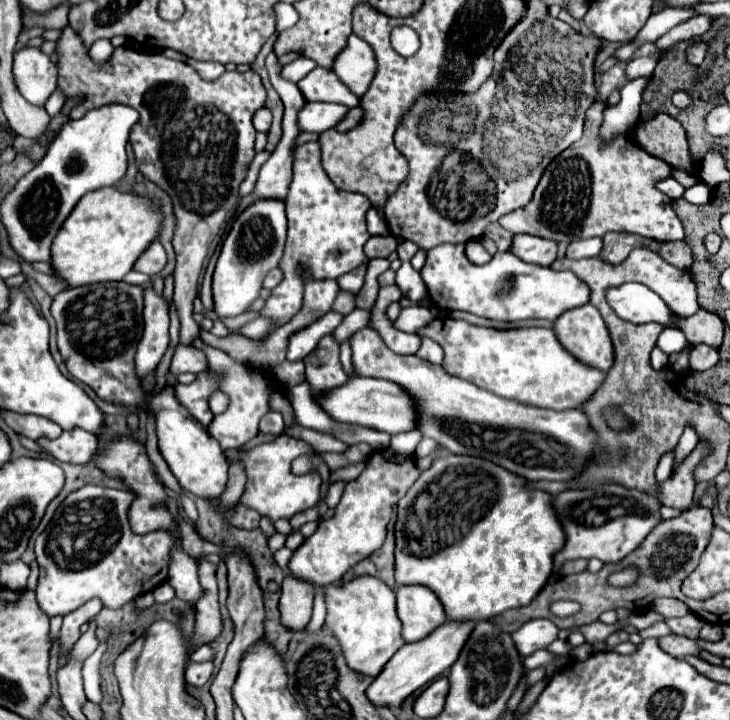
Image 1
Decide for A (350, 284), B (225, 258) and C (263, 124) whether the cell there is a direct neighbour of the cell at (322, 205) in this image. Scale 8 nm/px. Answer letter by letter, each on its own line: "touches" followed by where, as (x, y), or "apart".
A: touches (351, 271)
B: touches (286, 232)
C: apart

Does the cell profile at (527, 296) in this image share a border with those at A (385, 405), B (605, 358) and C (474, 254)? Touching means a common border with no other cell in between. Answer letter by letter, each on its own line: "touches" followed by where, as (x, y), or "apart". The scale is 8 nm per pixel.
A: apart
B: touches (570, 309)
C: touches (471, 261)

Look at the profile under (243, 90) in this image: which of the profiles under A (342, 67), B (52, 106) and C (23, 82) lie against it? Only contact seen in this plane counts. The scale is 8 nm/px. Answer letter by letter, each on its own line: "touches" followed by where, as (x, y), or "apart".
A: apart
B: touches (63, 92)
C: touches (57, 75)

